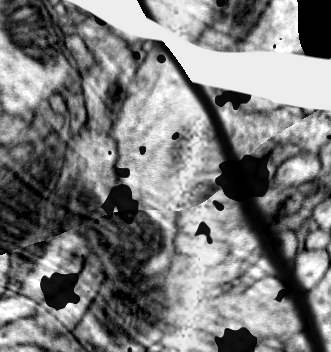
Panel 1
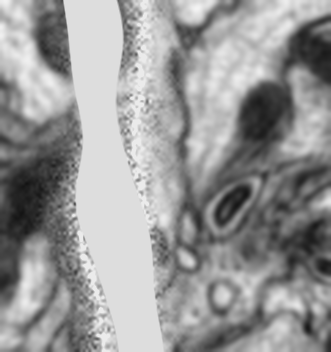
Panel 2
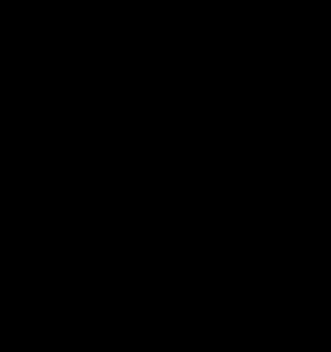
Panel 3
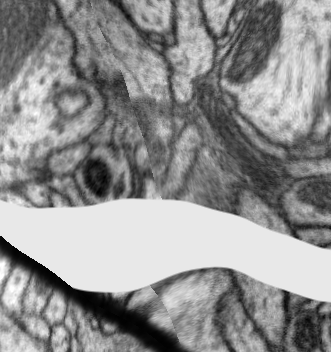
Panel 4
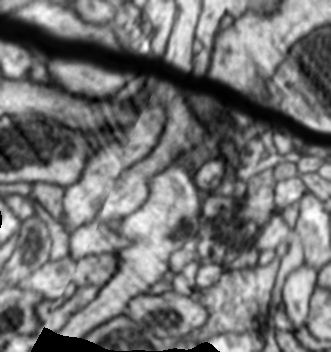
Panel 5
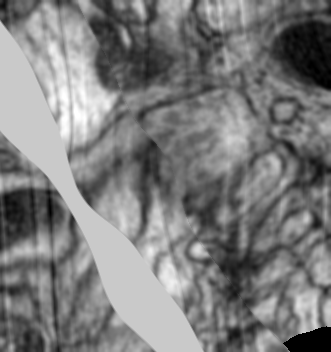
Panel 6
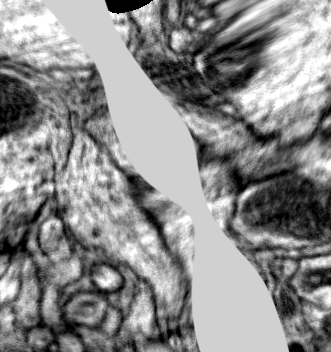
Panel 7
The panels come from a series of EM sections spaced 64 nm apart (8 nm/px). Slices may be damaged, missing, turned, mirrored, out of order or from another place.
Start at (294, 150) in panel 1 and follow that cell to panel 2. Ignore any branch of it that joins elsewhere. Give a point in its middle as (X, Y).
(312, 182)

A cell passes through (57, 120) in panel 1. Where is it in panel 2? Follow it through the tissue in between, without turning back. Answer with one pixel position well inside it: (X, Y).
(46, 136)

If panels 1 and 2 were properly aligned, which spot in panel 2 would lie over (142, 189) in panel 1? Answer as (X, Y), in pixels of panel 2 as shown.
(197, 169)

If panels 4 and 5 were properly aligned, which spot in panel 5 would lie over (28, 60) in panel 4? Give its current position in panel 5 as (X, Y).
(318, 99)

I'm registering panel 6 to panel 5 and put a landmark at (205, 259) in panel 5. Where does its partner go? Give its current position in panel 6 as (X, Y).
(210, 325)

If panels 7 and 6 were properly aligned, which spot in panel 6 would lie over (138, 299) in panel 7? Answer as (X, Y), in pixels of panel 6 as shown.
(174, 267)

